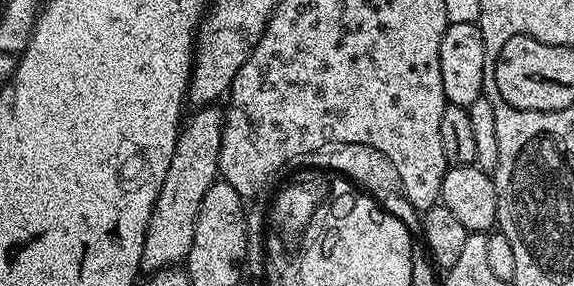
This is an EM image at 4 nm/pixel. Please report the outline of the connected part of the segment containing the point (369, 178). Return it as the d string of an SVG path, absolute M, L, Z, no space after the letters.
M327 143L319 147L319 151L311 151L303 161L306 166L324 169L330 174L348 179L356 188L375 198L388 213L395 215L395 219L403 222L409 233L420 234L421 213L405 197L399 171L391 167L391 159L387 159L383 151L375 151L375 147L367 147L359 143Z

